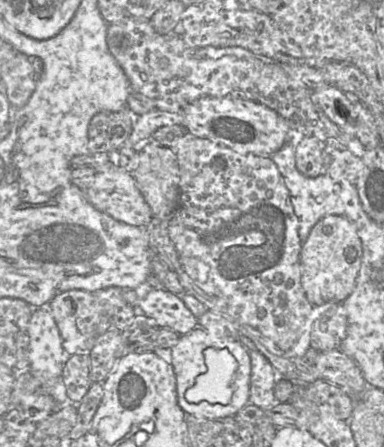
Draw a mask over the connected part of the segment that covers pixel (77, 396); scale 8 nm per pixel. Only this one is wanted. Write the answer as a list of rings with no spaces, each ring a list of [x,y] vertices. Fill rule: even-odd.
[[[76,353],[67,357],[63,365],[61,380],[69,402],[77,404],[83,399],[92,384],[89,372],[88,353]]]

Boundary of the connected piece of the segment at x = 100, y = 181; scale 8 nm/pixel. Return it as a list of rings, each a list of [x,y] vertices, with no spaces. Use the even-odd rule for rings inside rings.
[[[112,163],[106,170],[96,171],[90,185],[80,190],[93,207],[125,224],[146,227],[153,218],[152,211],[138,189],[132,174]]]

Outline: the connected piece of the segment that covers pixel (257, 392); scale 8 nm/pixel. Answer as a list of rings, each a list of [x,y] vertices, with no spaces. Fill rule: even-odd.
[[[257,350],[249,351],[251,361],[249,403],[234,415],[238,423],[257,425],[261,421],[270,421],[276,427],[294,425],[298,417],[297,408],[290,402],[277,402],[274,386],[278,380],[278,373],[269,360]]]

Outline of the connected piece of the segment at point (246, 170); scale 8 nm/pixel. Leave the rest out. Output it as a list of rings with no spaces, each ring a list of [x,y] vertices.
[[[186,131],[177,145],[171,149],[177,159],[179,186],[178,199],[173,212],[167,219],[167,228],[169,237],[177,250],[180,266],[191,281],[208,295],[226,301],[231,308],[235,324],[247,324],[257,329],[287,355],[303,357],[310,347],[318,352],[340,348],[347,333],[346,309],[344,309],[342,302],[326,302],[321,305],[312,305],[306,298],[301,284],[300,252],[303,242],[298,235],[298,219],[290,203],[289,190],[271,157],[260,157],[253,153],[238,153]]]

